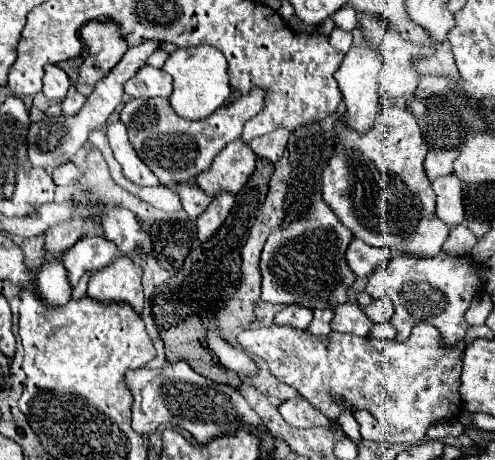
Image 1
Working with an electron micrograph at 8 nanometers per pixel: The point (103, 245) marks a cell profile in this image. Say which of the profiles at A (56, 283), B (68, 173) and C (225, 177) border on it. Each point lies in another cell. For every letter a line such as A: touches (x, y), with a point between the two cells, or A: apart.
A: touches (65, 271)
B: apart
C: apart

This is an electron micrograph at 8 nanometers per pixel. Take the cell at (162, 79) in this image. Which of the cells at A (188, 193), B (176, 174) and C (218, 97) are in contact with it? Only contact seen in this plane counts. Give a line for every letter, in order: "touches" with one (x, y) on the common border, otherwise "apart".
A: apart
B: touches (149, 97)
C: touches (170, 78)

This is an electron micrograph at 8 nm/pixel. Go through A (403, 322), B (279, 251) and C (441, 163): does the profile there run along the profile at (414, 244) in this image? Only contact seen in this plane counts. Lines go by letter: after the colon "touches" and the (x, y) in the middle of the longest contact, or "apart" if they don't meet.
A: touches (416, 256)
B: touches (334, 211)
C: touches (424, 169)

